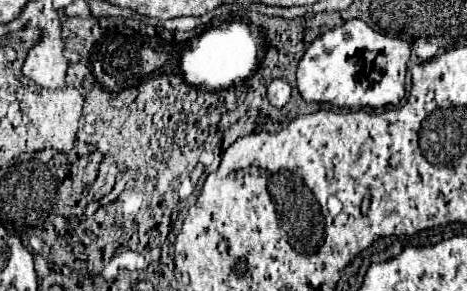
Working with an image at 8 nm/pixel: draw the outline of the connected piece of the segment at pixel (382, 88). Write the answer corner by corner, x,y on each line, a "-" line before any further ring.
347,20
343,26
327,30
305,50
297,68
297,88
305,102
329,102
339,108
359,110
359,108
381,108
387,104
399,104
405,96
405,74
409,58
411,52
405,40
379,34
363,20

